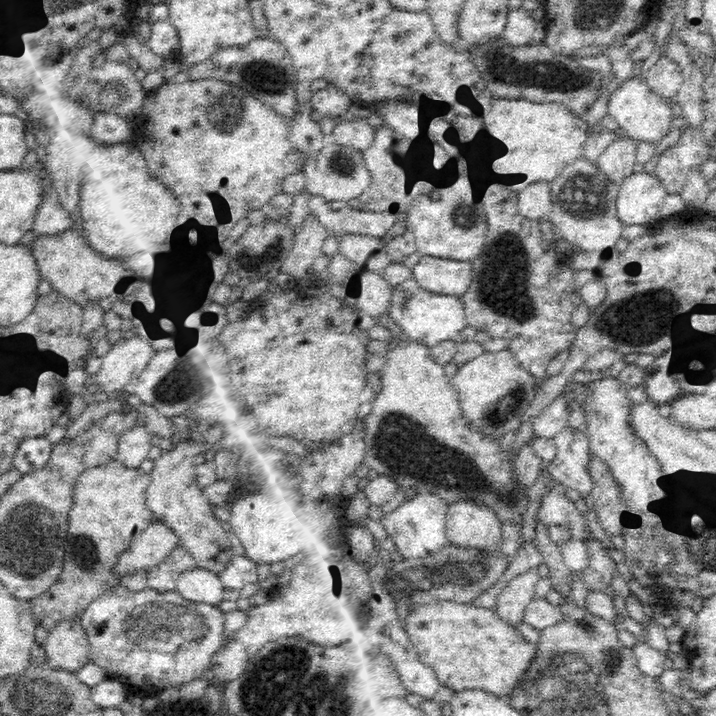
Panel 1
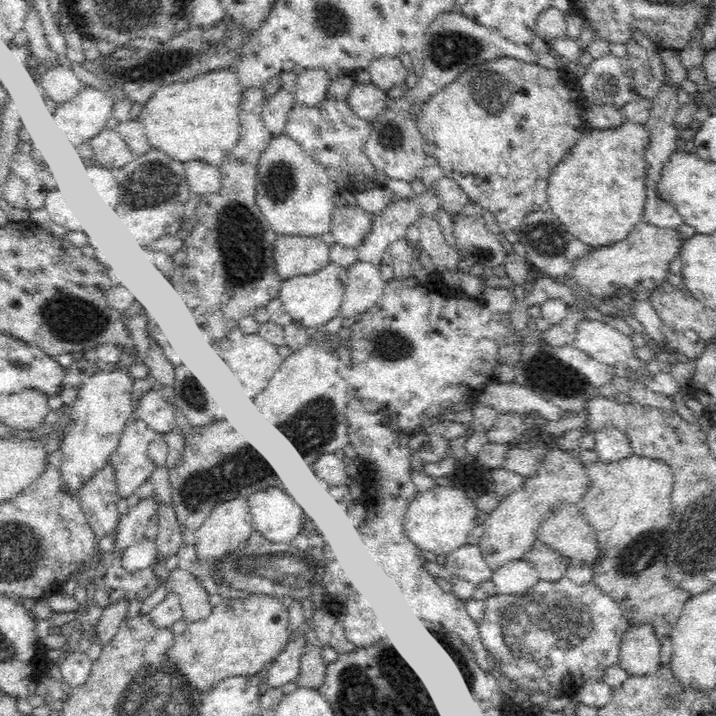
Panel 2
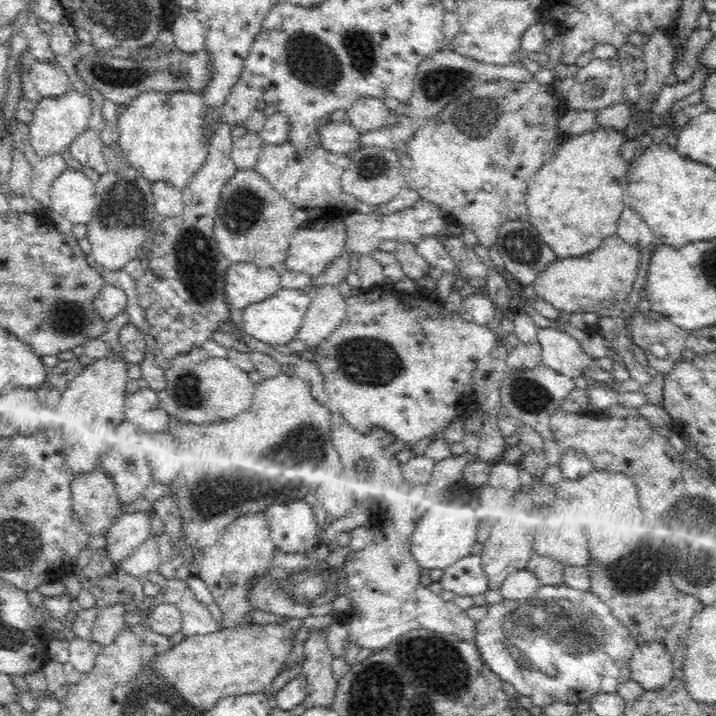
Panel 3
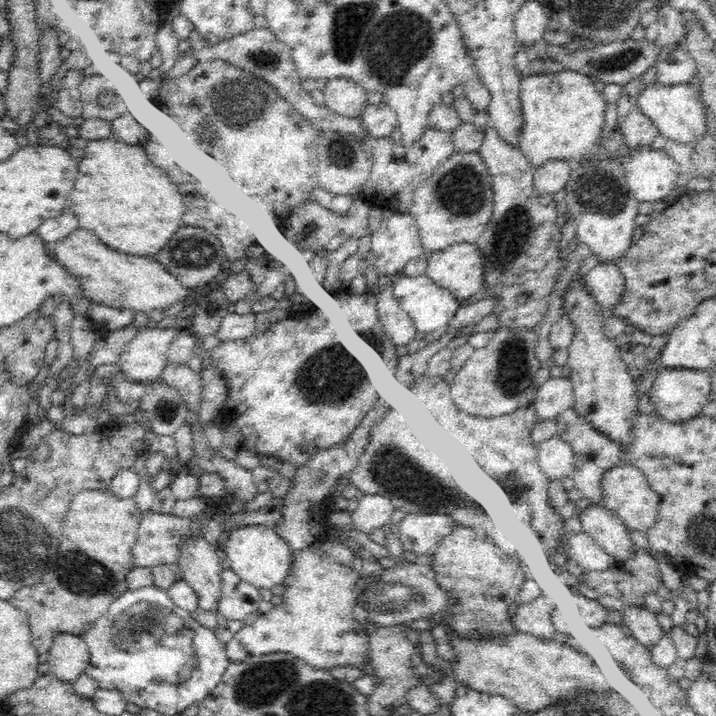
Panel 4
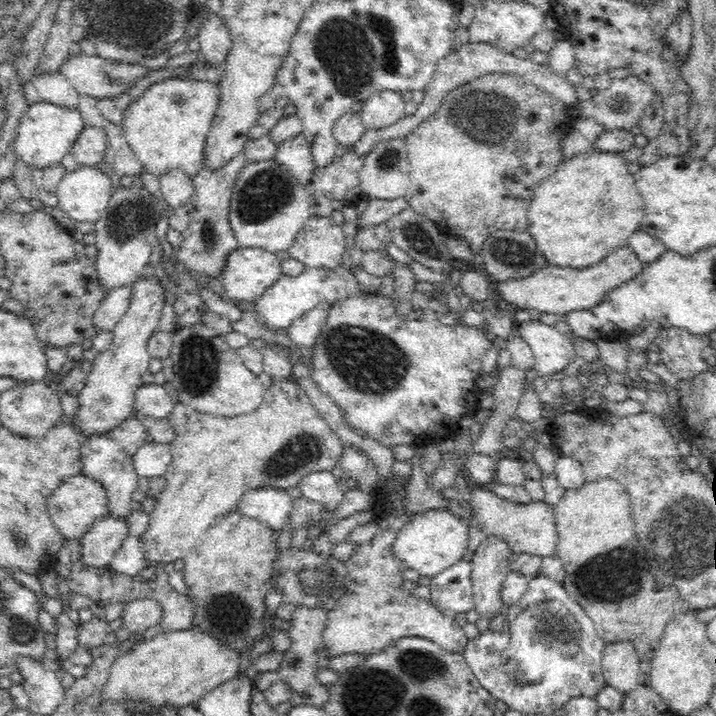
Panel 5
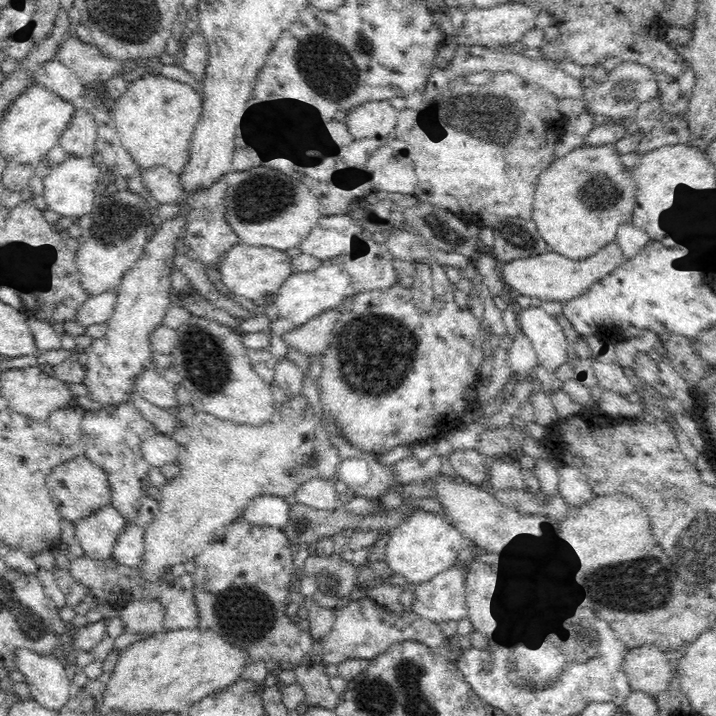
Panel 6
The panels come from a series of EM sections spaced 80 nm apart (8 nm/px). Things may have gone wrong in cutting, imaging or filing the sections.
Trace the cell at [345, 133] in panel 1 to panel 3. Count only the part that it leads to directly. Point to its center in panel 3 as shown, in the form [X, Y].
[343, 138]

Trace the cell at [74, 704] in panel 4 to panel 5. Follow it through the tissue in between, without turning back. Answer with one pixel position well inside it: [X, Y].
[644, 712]

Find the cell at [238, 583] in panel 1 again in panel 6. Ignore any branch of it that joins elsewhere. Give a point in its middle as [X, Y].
[444, 599]

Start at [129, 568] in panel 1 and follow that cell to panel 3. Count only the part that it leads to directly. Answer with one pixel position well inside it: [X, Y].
[557, 537]

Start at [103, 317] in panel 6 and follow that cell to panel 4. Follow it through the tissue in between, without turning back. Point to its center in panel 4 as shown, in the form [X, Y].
[602, 281]

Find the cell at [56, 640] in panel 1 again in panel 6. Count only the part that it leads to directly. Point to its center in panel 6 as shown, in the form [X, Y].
[650, 672]

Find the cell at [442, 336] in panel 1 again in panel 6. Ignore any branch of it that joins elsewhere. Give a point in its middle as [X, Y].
[305, 295]

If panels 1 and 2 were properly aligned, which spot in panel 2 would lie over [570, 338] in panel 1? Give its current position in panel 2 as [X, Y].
[144, 336]

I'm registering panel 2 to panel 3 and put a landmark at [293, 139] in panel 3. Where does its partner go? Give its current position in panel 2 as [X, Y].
[317, 102]

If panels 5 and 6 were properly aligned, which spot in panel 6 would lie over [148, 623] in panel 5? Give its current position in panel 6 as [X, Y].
[160, 619]

